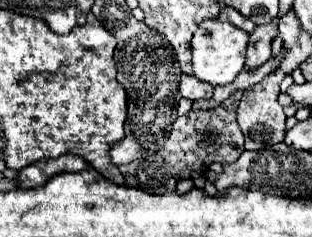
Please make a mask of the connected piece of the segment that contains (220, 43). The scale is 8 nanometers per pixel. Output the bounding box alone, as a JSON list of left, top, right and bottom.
[191,18,249,86]

